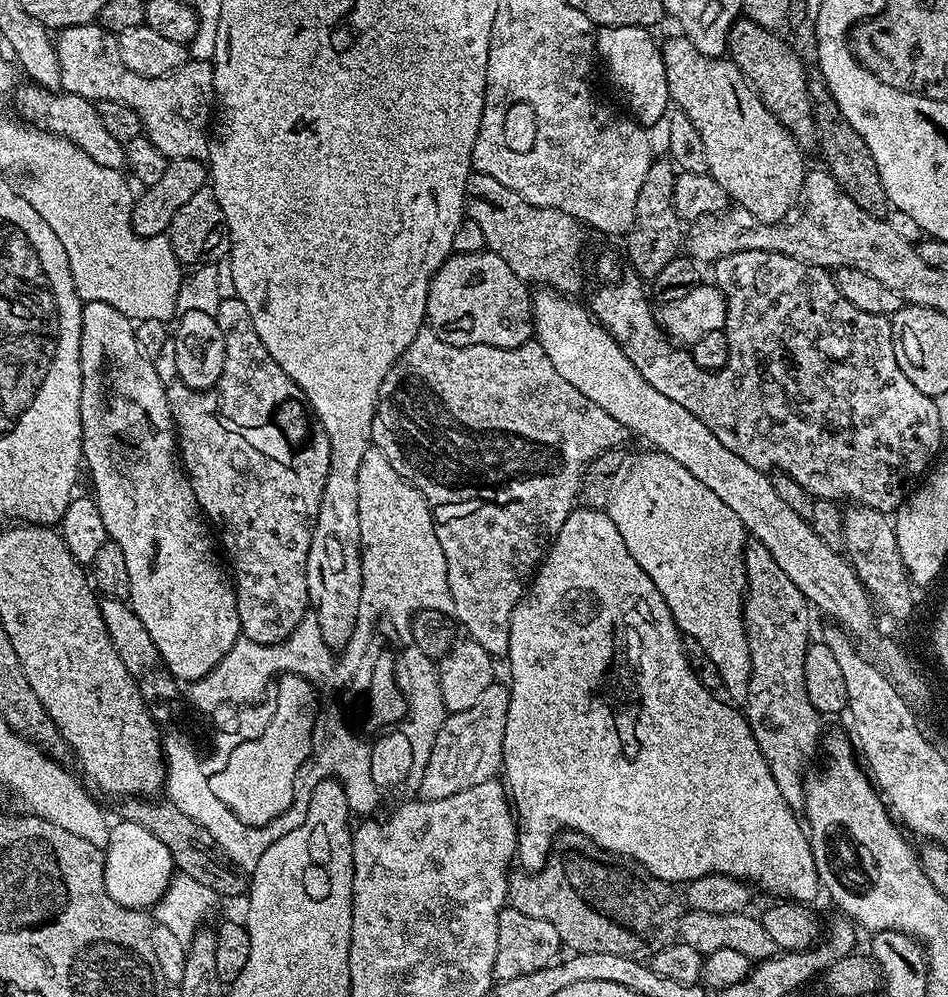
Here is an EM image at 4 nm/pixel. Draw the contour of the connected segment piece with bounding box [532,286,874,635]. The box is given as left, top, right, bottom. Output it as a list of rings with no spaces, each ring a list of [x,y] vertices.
[[[547,286],[541,287],[532,297],[534,340],[542,346],[542,350],[546,350],[546,358],[554,362],[554,370],[558,370],[558,374],[562,374],[562,378],[566,378],[566,382],[570,382],[570,386],[578,390],[578,394],[586,394],[586,398],[590,398],[594,406],[602,406],[602,410],[606,410],[606,414],[610,414],[610,418],[617,420],[631,435],[633,432],[634,435],[641,436],[655,451],[686,466],[686,470],[690,470],[690,474],[694,474],[694,478],[698,478],[702,486],[710,486],[710,490],[714,490],[714,494],[718,494],[718,498],[722,498],[722,502],[726,502],[726,506],[730,506],[730,510],[738,514],[745,533],[762,546],[766,546],[766,550],[770,550],[774,562],[778,562],[778,566],[782,566],[782,571],[790,577],[790,582],[794,582],[794,586],[802,590],[813,609],[821,608],[826,615],[836,619],[833,621],[853,635],[866,633],[874,622],[874,604],[847,557],[843,553],[830,550],[830,546],[826,546],[825,542],[818,538],[811,523],[800,518],[782,502],[781,496],[771,486],[769,473],[750,466],[750,462],[742,462],[742,458],[738,458],[734,450],[726,450],[726,446],[722,446],[722,442],[718,442],[718,438],[710,434],[710,426],[706,426],[706,422],[694,418],[694,414],[690,414],[686,406],[678,406],[678,402],[673,402],[672,399],[666,398],[666,394],[654,390],[654,386],[650,386],[646,378],[642,378],[634,362],[626,358],[620,343],[590,315],[585,305],[583,308],[572,300],[575,299],[569,298],[563,292],[553,292]]]

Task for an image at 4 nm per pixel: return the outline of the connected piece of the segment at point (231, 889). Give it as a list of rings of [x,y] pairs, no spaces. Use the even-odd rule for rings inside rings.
[[[128,798],[123,801],[118,814],[120,820],[138,822],[138,826],[150,830],[166,850],[170,850],[170,858],[173,865],[179,871],[185,872],[194,882],[202,882],[217,897],[236,896],[245,891],[246,876],[243,871],[237,870],[229,859],[220,851],[215,844],[214,838],[206,832],[192,818],[188,818],[164,798]]]

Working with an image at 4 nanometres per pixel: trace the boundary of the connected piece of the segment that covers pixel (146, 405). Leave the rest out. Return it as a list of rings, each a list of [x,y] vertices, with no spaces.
[[[90,300],[83,305],[80,365],[82,460],[87,475],[88,472],[92,475],[91,491],[108,535],[122,546],[122,554],[126,554],[126,567],[130,573],[128,600],[150,638],[154,638],[164,667],[177,681],[200,680],[226,658],[242,633],[233,581],[222,560],[220,565],[216,557],[217,545],[214,540],[212,545],[208,537],[209,525],[196,503],[196,495],[183,467],[178,466],[178,437],[168,405],[168,389],[158,378],[152,361],[138,354],[133,321],[106,302]]]

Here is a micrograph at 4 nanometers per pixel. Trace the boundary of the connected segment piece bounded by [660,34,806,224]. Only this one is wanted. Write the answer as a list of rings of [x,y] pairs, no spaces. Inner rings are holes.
[[[675,34],[668,41],[660,44],[660,53],[662,54],[662,62],[666,66],[666,86],[668,87],[668,99],[681,112],[686,114],[686,118],[690,118],[690,122],[694,122],[694,130],[698,130],[698,135],[702,138],[702,146],[706,149],[706,162],[708,163],[708,175],[714,178],[714,182],[718,182],[718,186],[722,186],[722,190],[726,190],[729,201],[735,202],[739,207],[750,210],[750,214],[754,214],[754,218],[758,218],[763,224],[779,224],[785,219],[784,216],[792,207],[797,207],[798,197],[804,191],[804,177],[806,175],[806,167],[804,168],[804,156],[799,144],[796,143],[788,128],[782,126],[782,122],[778,122],[778,118],[774,118],[774,114],[770,114],[770,110],[766,110],[766,106],[762,102],[762,98],[752,89],[746,77],[740,73],[738,66],[733,64],[728,58],[713,58],[702,54],[698,50],[698,46],[694,46],[694,42],[690,42],[687,36],[683,34]]]

